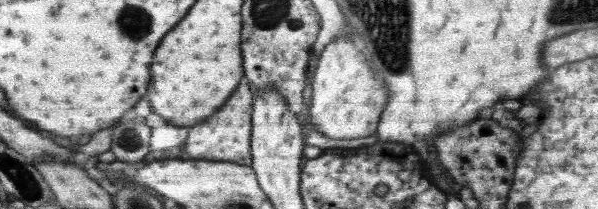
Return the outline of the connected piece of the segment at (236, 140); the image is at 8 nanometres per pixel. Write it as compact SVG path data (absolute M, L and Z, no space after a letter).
M244 78L244 86L240 86L240 90L236 90L236 94L232 94L232 102L228 102L228 106L224 106L224 110L220 110L220 114L212 114L212 118L208 118L208 122L190 128L188 132L188 140L184 146L184 152L188 154L188 158L200 158L200 160L224 161L240 163L242 166L251 166L251 140L250 126L251 114L254 112L254 104L256 94L250 90L250 82Z

